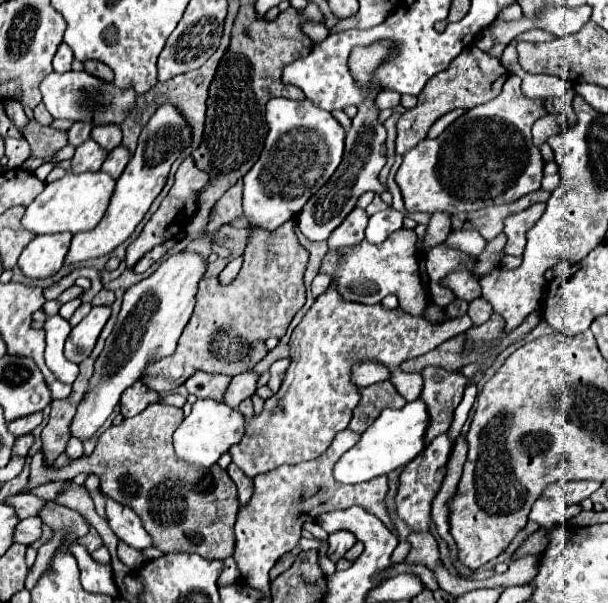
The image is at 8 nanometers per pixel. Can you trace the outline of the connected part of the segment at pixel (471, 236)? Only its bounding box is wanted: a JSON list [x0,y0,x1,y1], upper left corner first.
[447,229,485,257]

